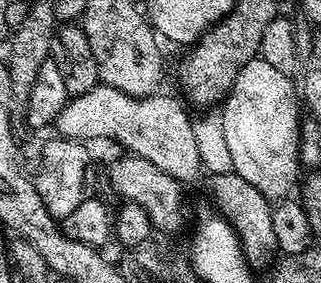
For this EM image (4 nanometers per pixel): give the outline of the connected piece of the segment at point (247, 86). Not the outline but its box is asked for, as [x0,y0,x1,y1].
[220,56,301,202]

